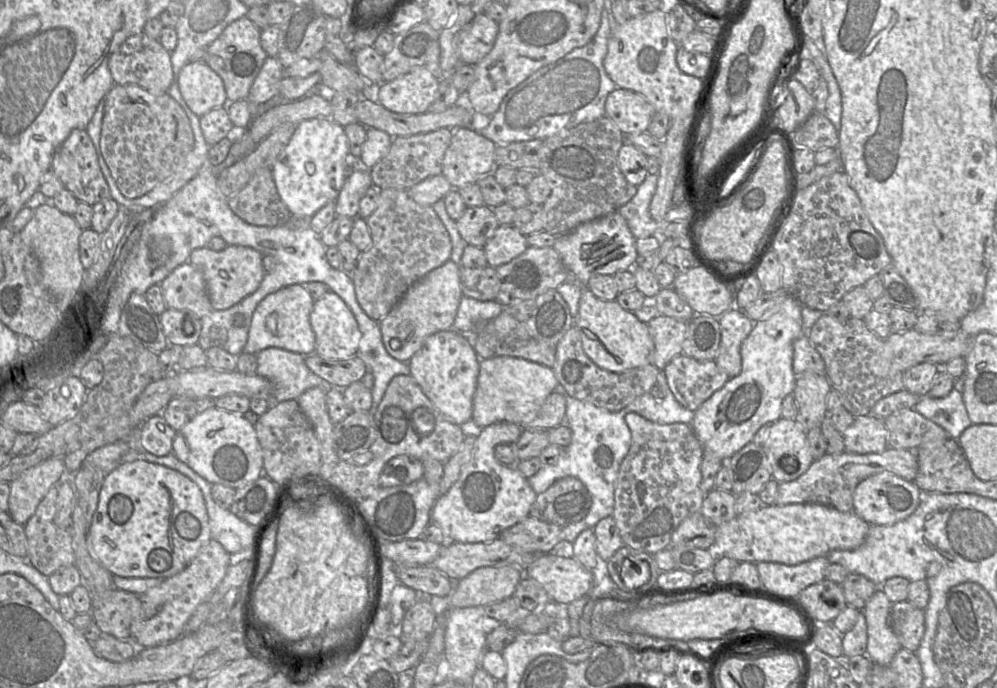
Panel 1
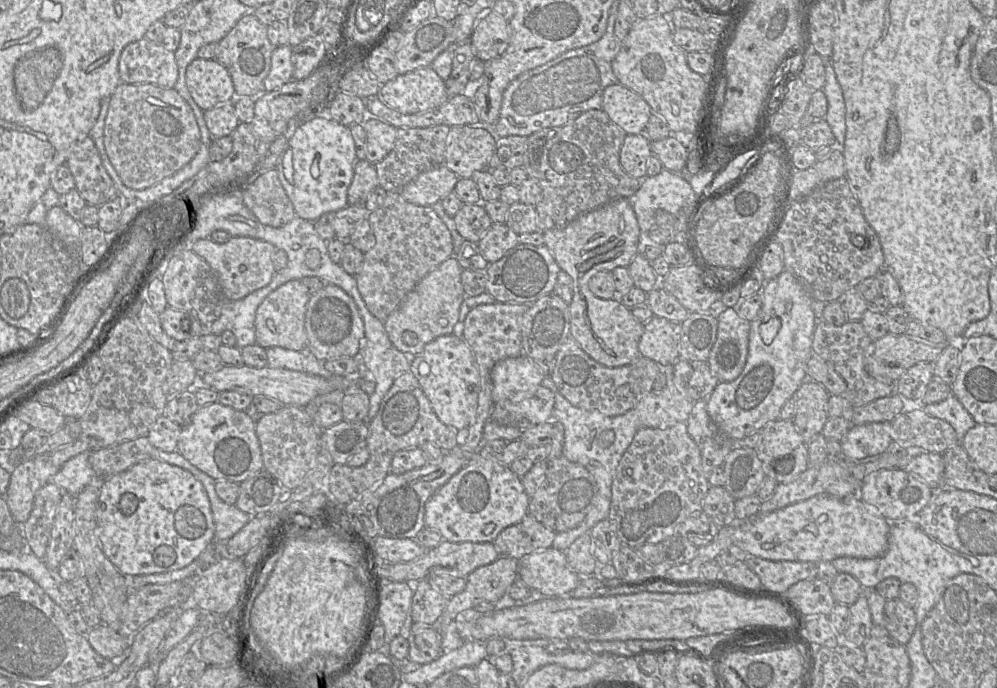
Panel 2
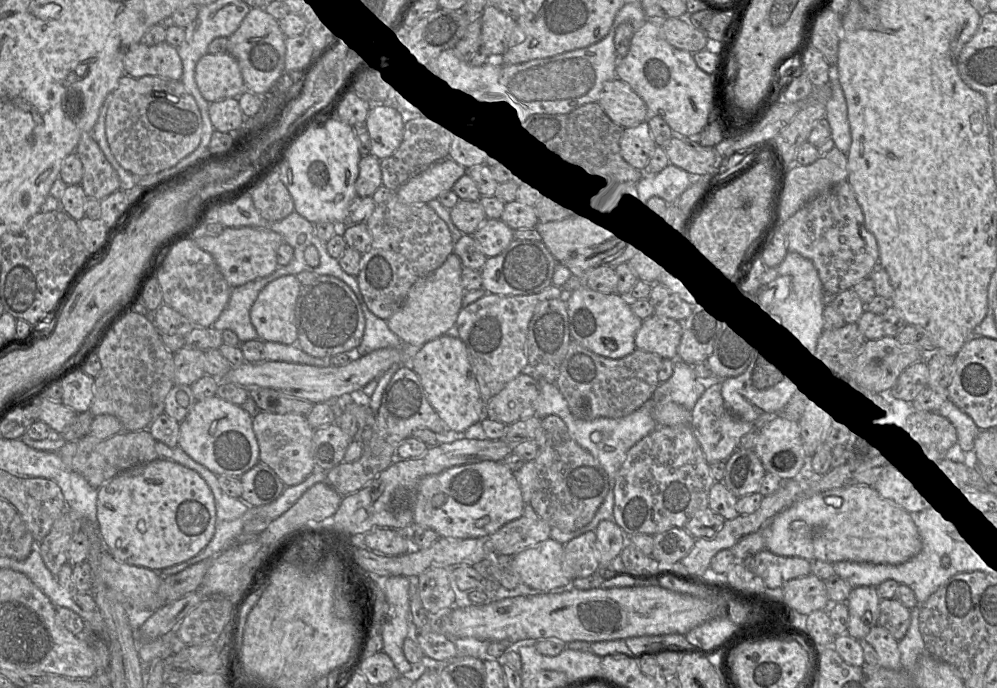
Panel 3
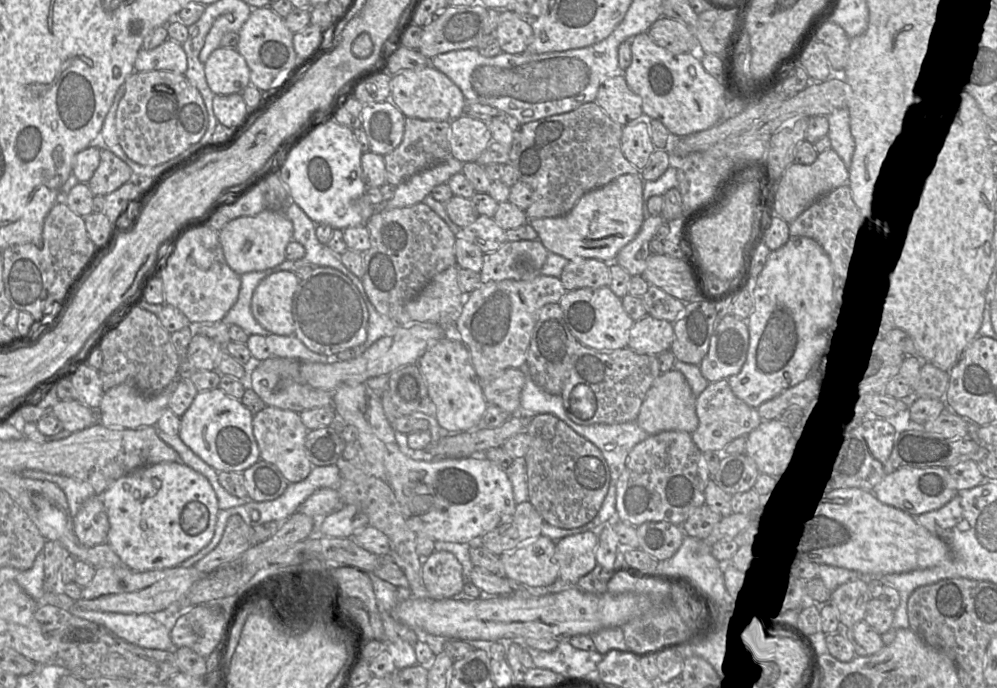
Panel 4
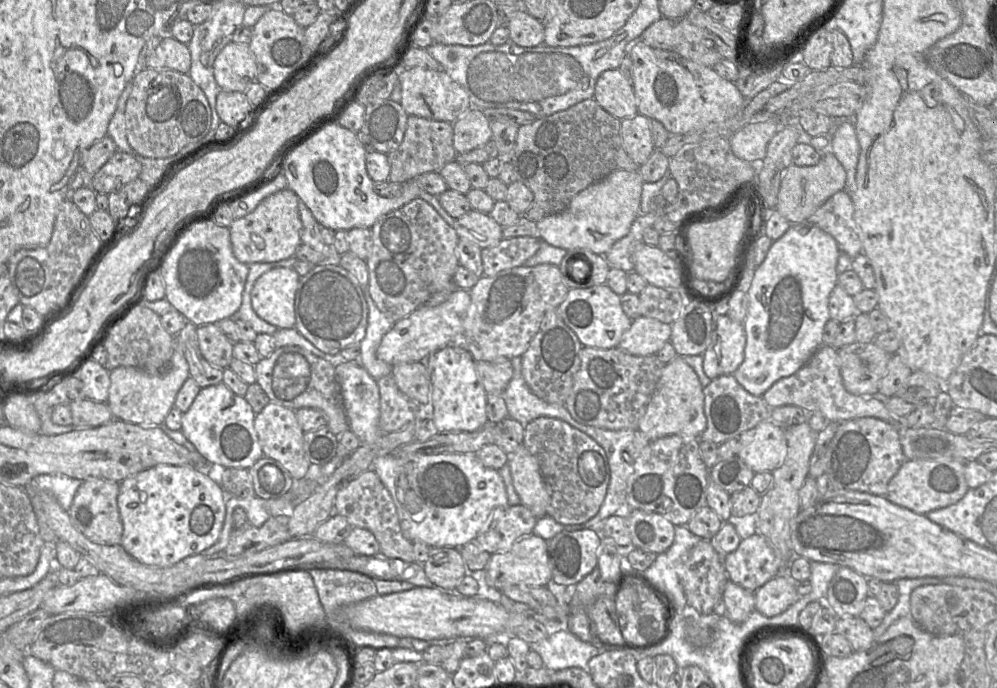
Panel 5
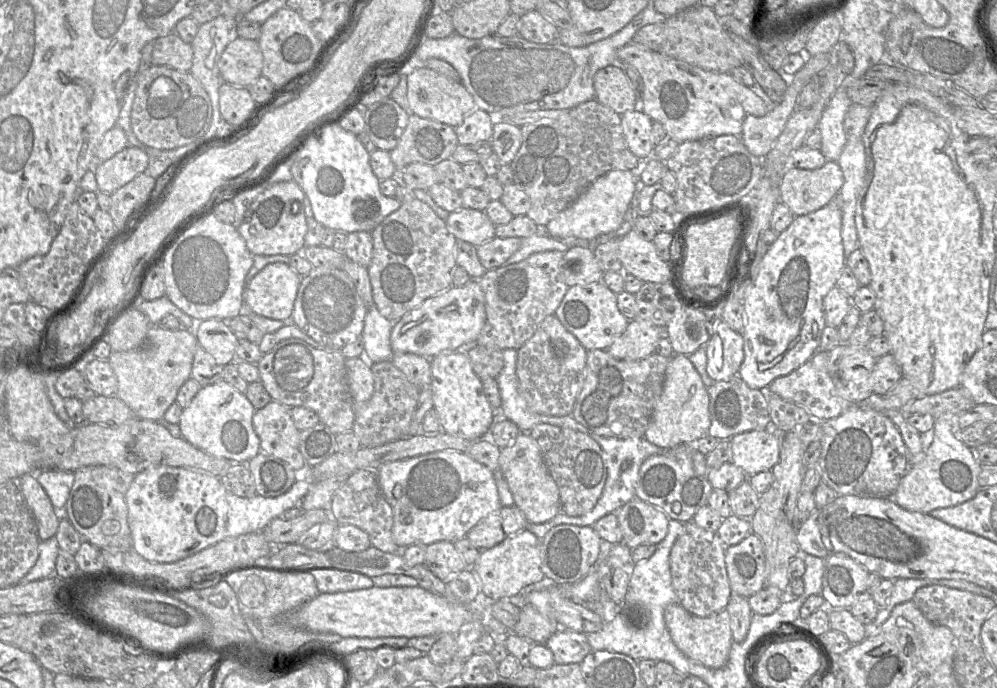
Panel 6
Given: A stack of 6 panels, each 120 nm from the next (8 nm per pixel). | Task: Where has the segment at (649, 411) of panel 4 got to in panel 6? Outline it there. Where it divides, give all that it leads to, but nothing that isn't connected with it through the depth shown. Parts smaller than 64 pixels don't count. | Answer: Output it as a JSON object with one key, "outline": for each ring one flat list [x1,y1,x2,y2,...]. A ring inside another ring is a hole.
{"outline":[[674,354,644,437,658,447,671,449,680,444,694,444,708,434,710,425,709,395,699,372,687,355]]}

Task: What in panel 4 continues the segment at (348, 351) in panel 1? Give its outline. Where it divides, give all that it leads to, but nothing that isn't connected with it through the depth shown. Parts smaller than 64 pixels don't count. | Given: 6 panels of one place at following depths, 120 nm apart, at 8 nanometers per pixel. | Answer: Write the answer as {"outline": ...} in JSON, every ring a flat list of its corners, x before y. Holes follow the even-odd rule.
{"outline":[[320,266,314,267,307,279,299,280,293,295,294,335,311,351,325,356,362,345,367,339,368,310,355,284,339,270]]}

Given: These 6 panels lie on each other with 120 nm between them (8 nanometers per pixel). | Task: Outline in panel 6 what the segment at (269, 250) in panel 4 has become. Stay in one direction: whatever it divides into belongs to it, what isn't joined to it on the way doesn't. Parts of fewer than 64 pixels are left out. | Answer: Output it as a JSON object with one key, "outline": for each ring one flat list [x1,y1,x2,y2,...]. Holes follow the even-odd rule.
{"outline":[[294,181,278,182,265,189,257,196,245,214,244,219,237,223,237,229,246,242,247,248,253,255,293,255,302,253,304,238,307,233,307,222,303,200,305,193]]}

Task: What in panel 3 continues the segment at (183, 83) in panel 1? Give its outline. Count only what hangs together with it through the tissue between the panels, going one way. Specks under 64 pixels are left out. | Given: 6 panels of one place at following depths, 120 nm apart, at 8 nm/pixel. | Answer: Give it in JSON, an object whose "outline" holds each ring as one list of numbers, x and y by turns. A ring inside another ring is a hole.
{"outline":[[208,53,201,57,195,67,195,81,209,103,238,98,245,91,238,62,229,53]]}

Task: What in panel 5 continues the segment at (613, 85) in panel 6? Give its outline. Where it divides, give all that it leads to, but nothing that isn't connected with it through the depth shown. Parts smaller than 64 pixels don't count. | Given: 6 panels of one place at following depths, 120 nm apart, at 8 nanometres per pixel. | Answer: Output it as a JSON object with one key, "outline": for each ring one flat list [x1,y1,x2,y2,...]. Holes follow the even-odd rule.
{"outline":[[619,68,601,73,596,82,594,99,604,110,620,120,638,114,632,82]]}

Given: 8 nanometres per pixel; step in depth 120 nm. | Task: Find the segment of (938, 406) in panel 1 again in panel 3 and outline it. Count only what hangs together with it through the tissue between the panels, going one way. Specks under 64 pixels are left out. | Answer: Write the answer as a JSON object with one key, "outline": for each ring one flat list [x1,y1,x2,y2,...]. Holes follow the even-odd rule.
{"outline":[[949,399,942,404,937,413,947,418,956,428,959,450,963,453,973,452,975,438,981,431,973,419]]}

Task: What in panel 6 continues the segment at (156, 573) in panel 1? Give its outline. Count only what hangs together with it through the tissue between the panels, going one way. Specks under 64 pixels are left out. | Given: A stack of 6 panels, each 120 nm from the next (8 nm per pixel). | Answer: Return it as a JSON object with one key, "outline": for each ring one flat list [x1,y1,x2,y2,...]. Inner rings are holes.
{"outline":[[158,465,134,476,125,495,132,549,150,562,173,563,204,550,225,538,228,517,226,489,219,477,204,469]]}

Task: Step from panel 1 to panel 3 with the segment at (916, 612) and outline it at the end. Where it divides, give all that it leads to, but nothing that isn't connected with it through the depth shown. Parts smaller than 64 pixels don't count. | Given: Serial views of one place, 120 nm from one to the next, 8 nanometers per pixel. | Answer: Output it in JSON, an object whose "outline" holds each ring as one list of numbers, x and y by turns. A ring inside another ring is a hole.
{"outline":[[896,599,880,600,877,625,885,628,899,642,909,629,910,612,911,609,907,609]]}

